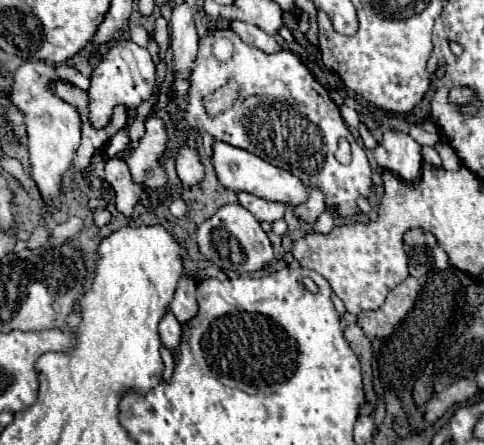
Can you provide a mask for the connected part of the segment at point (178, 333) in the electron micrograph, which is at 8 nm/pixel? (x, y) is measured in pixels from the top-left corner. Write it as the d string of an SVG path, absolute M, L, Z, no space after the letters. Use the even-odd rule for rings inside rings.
M168 311L160 323L160 337L162 337L164 347L176 357L176 349L178 349L180 339L182 339L182 327L176 321L176 317L172 315L172 311Z

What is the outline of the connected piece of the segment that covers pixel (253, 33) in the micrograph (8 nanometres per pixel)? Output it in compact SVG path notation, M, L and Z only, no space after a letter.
M234 21L232 23L232 29L242 37L242 41L246 41L248 45L258 45L260 49L266 49L266 53L276 53L278 49L282 49L272 35L268 35L266 31L262 31L256 25Z

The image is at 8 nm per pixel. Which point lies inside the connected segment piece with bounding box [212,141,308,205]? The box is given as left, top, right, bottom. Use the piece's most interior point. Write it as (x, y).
(236, 169)

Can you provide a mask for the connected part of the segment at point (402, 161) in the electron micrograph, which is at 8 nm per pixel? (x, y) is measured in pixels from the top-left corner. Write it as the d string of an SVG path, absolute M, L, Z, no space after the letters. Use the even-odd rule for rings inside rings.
M394 129L386 131L382 143L374 149L374 157L382 169L392 171L406 183L412 183L420 177L422 171L420 145L406 133Z

